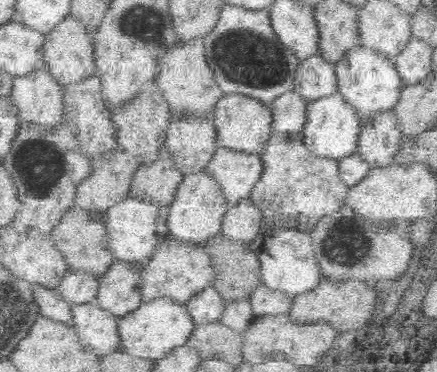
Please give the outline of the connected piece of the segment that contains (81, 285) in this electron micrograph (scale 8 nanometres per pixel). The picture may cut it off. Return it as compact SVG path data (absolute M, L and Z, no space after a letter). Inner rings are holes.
M71 267L63 275L58 286L61 297L71 305L94 303L97 290L98 280L95 276Z

